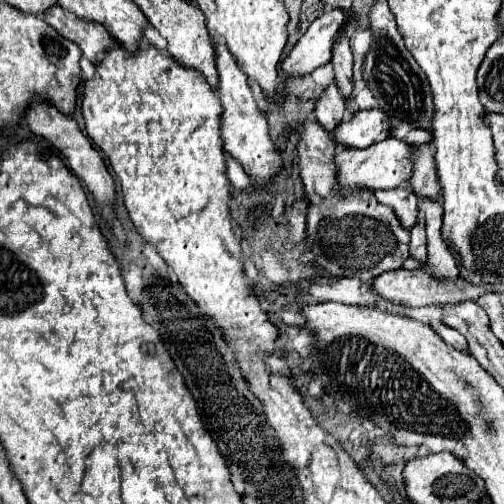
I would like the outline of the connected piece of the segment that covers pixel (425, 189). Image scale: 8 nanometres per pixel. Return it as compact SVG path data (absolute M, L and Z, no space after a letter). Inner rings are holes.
M433 144L427 146L411 146L411 182L409 188L415 190L417 196L427 196L437 200L441 194L437 170L435 170L435 148Z

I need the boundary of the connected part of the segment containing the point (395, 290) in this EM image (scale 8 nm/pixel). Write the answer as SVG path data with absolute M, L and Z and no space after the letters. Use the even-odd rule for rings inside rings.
M395 270L395 272L383 272L379 278L373 280L371 284L371 292L383 300L389 300L391 304L401 304L401 306L433 306L433 304L457 304L463 300L477 300L477 296L481 292L499 292L503 290L503 286L489 286L489 284L481 284L481 286L473 286L467 280L459 278L457 282L443 282L439 278L433 278L431 272L427 270Z

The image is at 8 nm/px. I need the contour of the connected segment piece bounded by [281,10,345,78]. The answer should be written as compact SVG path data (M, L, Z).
M331 10L319 16L281 62L283 74L287 78L297 78L311 74L315 68L327 64L331 60L333 38L337 36L343 20L345 16L341 10Z

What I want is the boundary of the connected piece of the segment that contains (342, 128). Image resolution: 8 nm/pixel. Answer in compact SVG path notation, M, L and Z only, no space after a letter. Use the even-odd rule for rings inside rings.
M377 108L355 112L349 122L337 124L331 138L341 148L367 148L373 142L389 138L389 120Z

